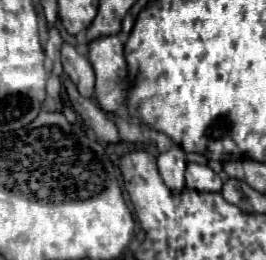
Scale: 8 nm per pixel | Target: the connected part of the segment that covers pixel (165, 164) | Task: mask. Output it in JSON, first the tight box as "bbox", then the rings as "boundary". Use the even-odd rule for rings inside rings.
{"bbox":[158,144,186,192],"boundary":[[[174,144],[168,152],[162,152],[158,156],[158,170],[160,170],[160,176],[164,178],[164,182],[174,192],[180,192],[184,188],[184,172],[186,172],[184,150]]]}

